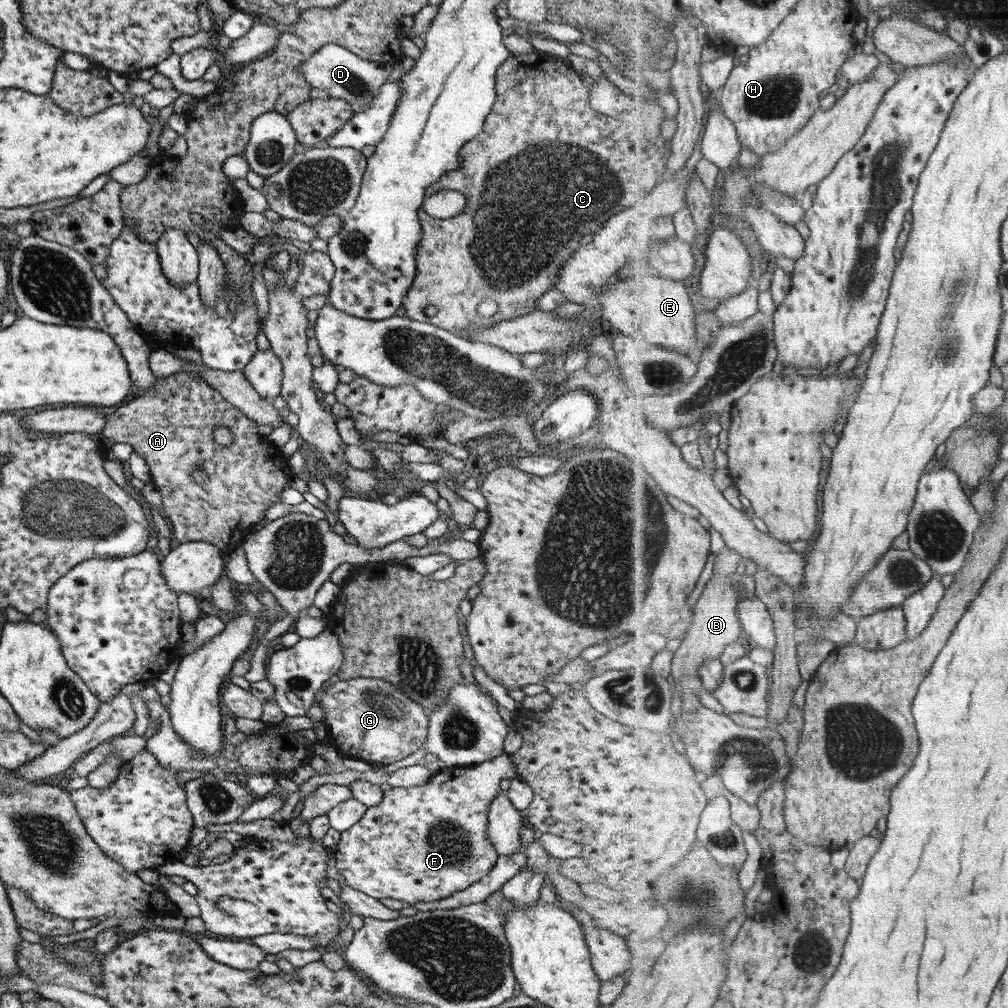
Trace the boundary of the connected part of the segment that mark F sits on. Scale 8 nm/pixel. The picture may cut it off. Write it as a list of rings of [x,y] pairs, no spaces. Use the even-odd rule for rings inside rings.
[[[501,754],[473,766],[447,767],[421,785],[384,790],[375,806],[366,807],[361,820],[340,833],[333,851],[339,876],[347,886],[375,900],[393,898],[408,903],[439,900],[477,882],[498,857],[485,836],[486,814],[488,804],[500,792],[499,782],[518,778],[511,760],[509,755]]]

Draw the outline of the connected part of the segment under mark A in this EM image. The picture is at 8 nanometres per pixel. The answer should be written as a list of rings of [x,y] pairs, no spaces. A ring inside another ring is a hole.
[[[177,372],[156,379],[152,390],[143,392],[141,396],[118,407],[112,414],[106,415],[105,424],[99,433],[111,442],[129,444],[132,452],[145,460],[149,468],[148,481],[161,495],[164,514],[171,521],[172,538],[179,544],[193,540],[208,542],[226,554],[239,547],[243,532],[261,520],[269,506],[278,502],[278,492],[294,475],[289,471],[287,458],[279,451],[279,447],[256,434],[256,426],[256,422],[229,404],[201,377]],[[215,425],[230,428],[233,434],[230,445],[223,447],[213,441],[211,433]],[[193,470],[203,472],[207,479],[203,483],[193,481],[191,479]]]

